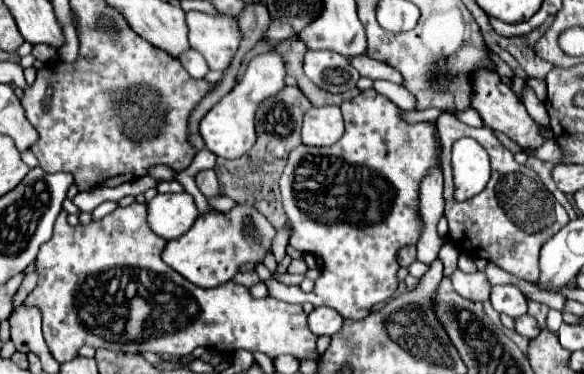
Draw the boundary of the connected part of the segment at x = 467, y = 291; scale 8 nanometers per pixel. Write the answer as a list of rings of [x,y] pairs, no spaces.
[[[457,269],[451,275],[451,283],[459,291],[461,297],[467,297],[471,301],[487,301],[489,299],[491,285],[487,283],[485,273],[481,273],[481,271],[477,271],[477,273],[463,273],[461,269]]]

